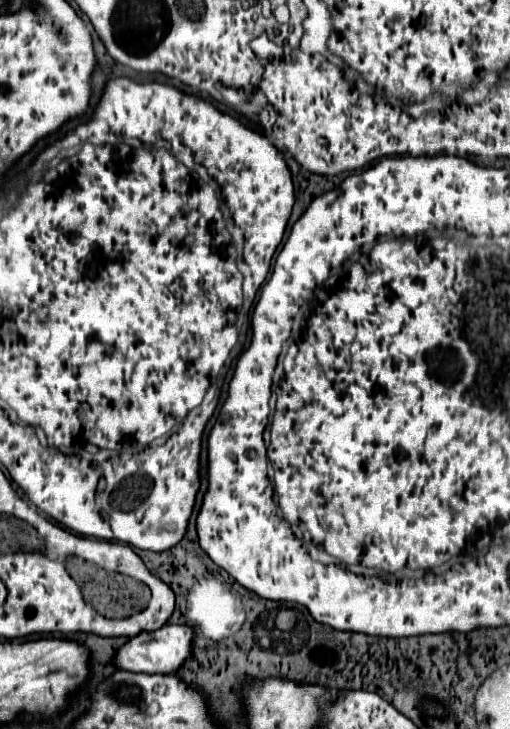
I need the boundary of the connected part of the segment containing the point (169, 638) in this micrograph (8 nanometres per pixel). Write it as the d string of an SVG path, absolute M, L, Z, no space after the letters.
M162 626L154 632L140 632L138 636L130 638L112 658L112 664L120 670L130 672L144 672L144 674L172 674L184 660L190 656L192 650L192 628L188 626Z

